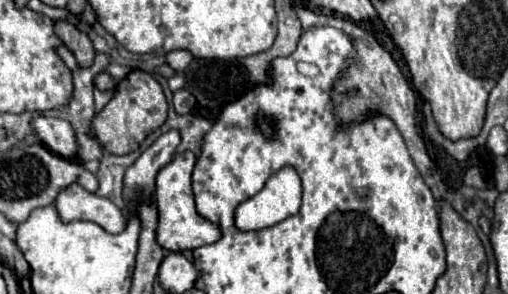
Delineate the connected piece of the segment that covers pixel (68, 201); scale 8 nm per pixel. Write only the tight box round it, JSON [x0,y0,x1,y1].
[54,183,126,233]

